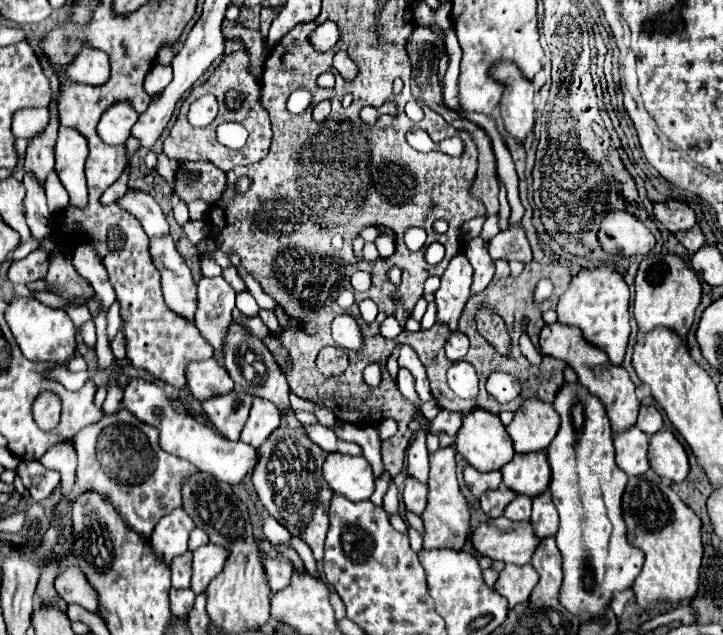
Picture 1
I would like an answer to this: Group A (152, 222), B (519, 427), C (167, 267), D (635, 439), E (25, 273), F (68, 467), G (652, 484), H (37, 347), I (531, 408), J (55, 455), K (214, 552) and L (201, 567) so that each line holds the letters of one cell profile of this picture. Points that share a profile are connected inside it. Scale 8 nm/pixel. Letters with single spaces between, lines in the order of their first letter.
A
B I
C
D
E
F J
G
H
K L

